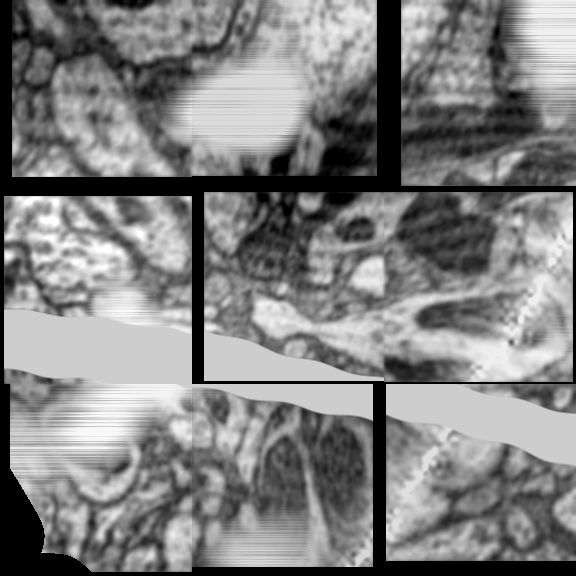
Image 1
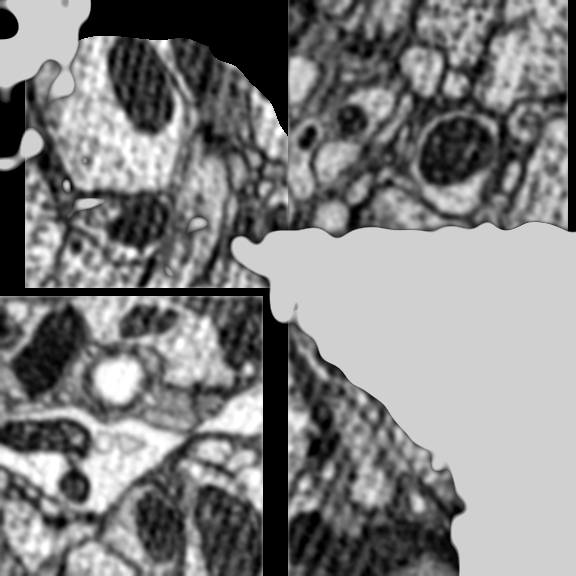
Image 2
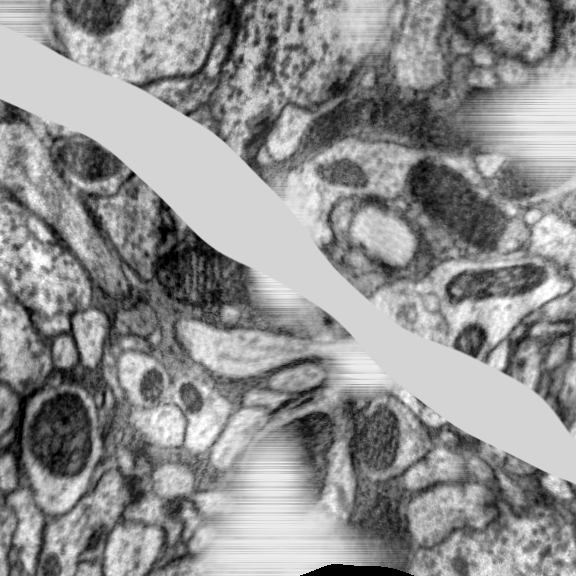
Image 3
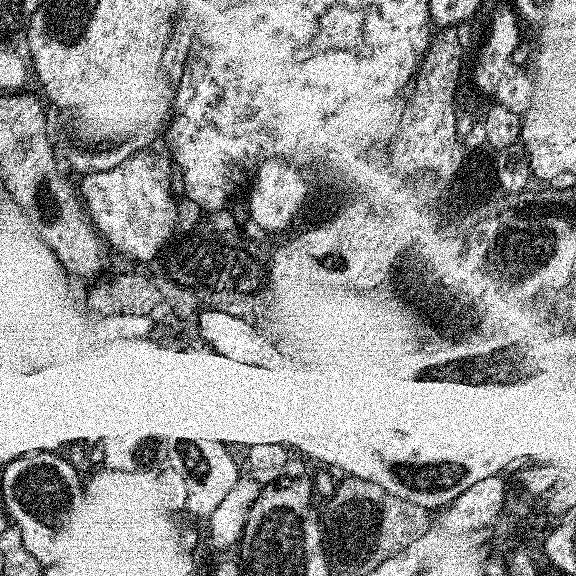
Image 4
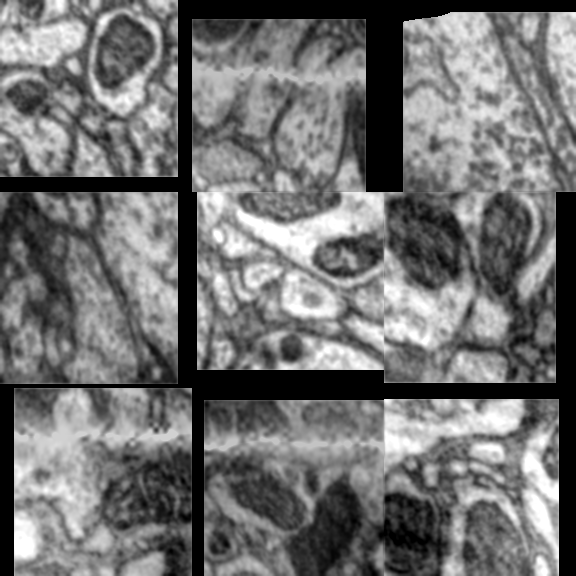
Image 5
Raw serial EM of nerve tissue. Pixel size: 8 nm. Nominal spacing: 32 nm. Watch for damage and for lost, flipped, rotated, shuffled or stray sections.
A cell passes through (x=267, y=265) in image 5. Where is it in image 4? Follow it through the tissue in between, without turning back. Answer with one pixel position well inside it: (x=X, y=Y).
(x=540, y=479)

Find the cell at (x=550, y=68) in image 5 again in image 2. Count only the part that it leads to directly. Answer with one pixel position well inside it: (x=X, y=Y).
(x=112, y=111)

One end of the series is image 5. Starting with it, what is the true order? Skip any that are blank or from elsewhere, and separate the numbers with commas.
5, 4, 1, 3, 2

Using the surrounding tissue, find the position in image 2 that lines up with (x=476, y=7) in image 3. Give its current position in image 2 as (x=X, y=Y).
(x=305, y=435)

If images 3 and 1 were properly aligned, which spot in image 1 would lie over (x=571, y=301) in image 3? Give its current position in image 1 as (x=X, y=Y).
(x=568, y=366)

